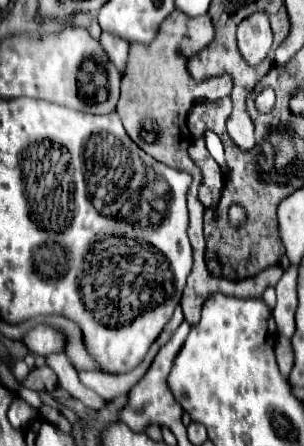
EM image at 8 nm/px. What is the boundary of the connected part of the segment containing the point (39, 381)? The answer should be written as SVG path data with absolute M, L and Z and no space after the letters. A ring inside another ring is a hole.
M48 366L39 369L33 369L27 379L21 383L23 387L33 391L45 391L53 389L57 385L57 375Z

